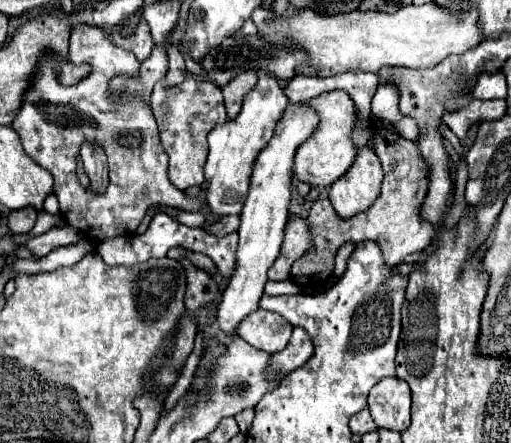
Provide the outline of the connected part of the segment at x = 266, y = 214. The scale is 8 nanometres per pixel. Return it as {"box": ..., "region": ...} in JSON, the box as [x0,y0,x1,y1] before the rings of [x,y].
{"box":[218,104,318,334],"region":[[[288,104],[286,114],[278,120],[274,128],[274,136],[270,144],[256,156],[252,176],[250,176],[250,190],[244,200],[244,208],[240,214],[240,242],[238,242],[238,266],[230,278],[228,288],[222,294],[222,302],[218,306],[218,324],[224,332],[236,334],[236,326],[254,310],[258,310],[258,302],[264,294],[266,272],[274,264],[280,254],[280,244],[284,238],[284,228],[288,220],[288,206],[290,206],[290,192],[292,192],[292,164],[294,152],[302,142],[314,134],[318,126],[318,114],[308,104]]]}

